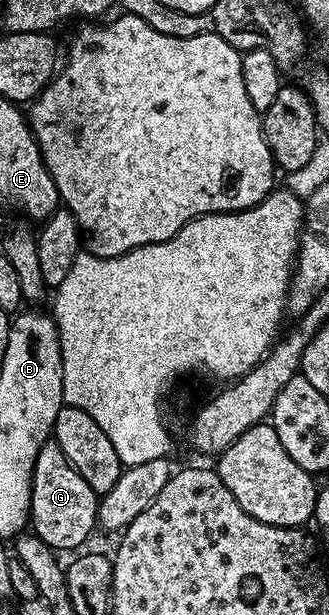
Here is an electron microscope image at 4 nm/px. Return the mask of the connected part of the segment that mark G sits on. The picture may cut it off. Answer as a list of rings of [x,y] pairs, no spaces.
[[[47,440],[38,449],[36,464],[30,481],[30,516],[28,522],[33,533],[37,534],[40,540],[44,540],[44,544],[48,544],[51,550],[55,552],[74,549],[77,551],[82,548],[77,548],[77,546],[84,545],[89,540],[90,533],[96,530],[98,526],[99,501],[99,495],[94,494],[92,488],[88,488],[84,476],[80,476],[80,472],[76,472],[76,468],[72,468],[68,456],[64,456],[64,448],[60,448],[58,442]]]

